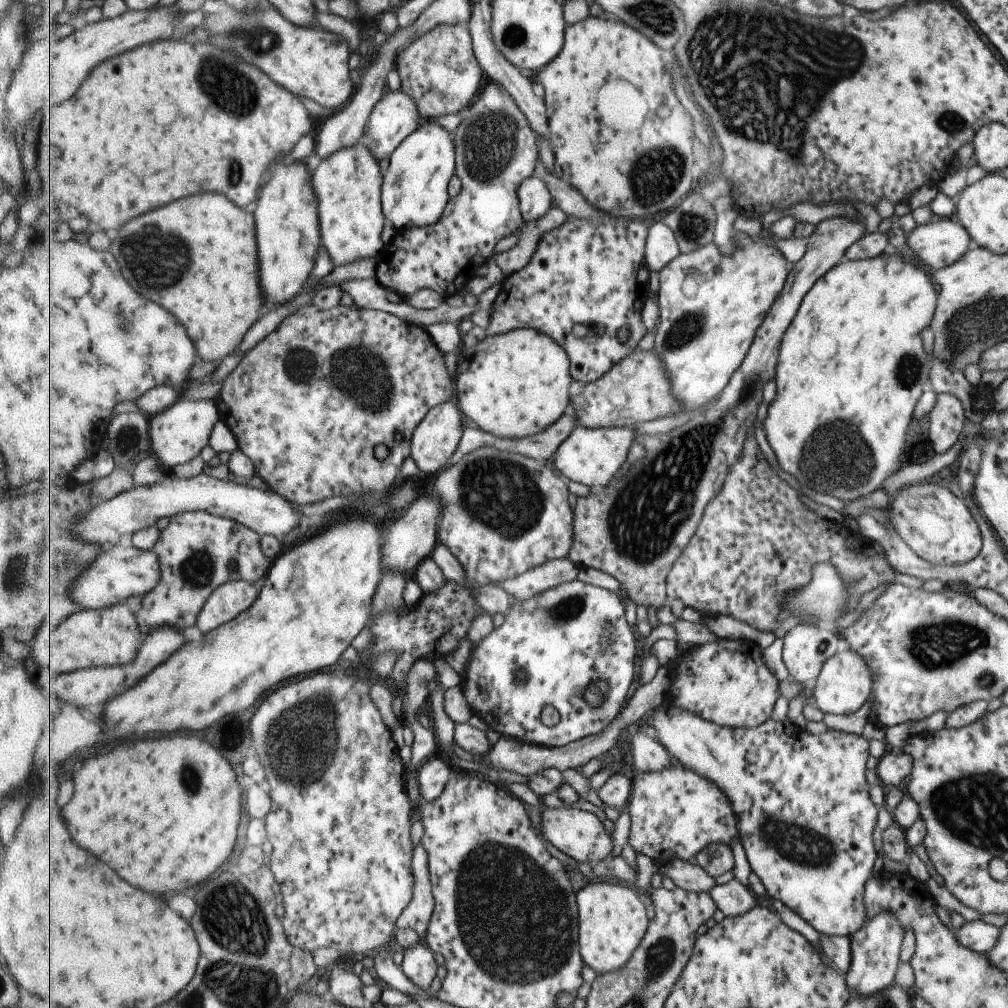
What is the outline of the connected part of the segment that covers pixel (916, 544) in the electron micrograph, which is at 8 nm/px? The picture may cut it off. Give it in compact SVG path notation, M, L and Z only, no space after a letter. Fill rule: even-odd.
M934 479L905 486L891 497L889 524L919 558L932 565L956 567L969 562L982 547L978 524L963 500L952 495L946 483Z

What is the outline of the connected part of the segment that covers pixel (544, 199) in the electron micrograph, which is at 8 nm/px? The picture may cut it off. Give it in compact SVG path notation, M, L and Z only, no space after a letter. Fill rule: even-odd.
M537 176L521 183L518 198L526 224L542 219L554 205L554 196L549 185Z

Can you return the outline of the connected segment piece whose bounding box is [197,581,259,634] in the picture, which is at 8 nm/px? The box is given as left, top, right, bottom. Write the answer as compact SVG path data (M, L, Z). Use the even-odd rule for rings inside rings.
M231 581L219 587L199 615L199 630L211 632L221 624L227 624L231 618L237 618L241 612L249 610L257 600L259 592L251 582Z

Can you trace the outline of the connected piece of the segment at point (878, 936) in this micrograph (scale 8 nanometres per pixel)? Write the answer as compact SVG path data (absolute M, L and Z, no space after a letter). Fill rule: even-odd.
M884 909L849 936L851 960L844 975L852 997L870 997L894 984L903 934L896 918Z

